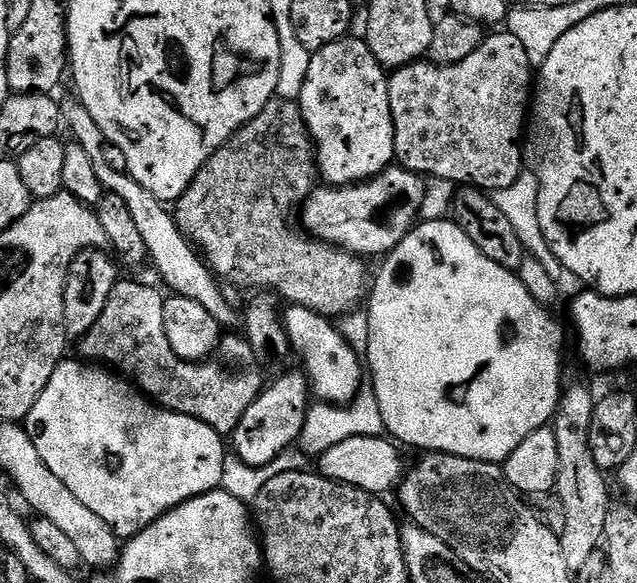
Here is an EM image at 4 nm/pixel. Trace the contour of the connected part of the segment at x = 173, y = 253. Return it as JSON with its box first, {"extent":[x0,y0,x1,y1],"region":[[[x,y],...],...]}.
{"extent":[61,98,237,328],"region":[[[64,98],[61,103],[61,119],[66,130],[67,127],[71,130],[70,138],[79,143],[81,149],[85,149],[85,154],[93,160],[93,170],[97,172],[97,181],[101,181],[104,192],[121,197],[121,201],[125,201],[125,206],[129,208],[129,213],[145,241],[147,259],[155,266],[156,273],[163,278],[164,285],[171,290],[168,292],[172,296],[180,295],[189,301],[197,301],[197,305],[201,305],[205,313],[209,313],[209,317],[218,321],[220,328],[234,328],[231,326],[237,323],[237,315],[235,319],[235,311],[231,308],[230,301],[223,296],[215,272],[207,266],[200,252],[183,236],[168,204],[153,197],[153,193],[149,193],[145,185],[141,185],[133,176],[128,175],[122,166],[114,167],[111,164],[111,159],[107,156],[109,144],[105,133],[101,133],[97,121],[93,121],[89,109],[85,109],[85,105],[80,103],[78,98],[70,98],[67,100]]]}

